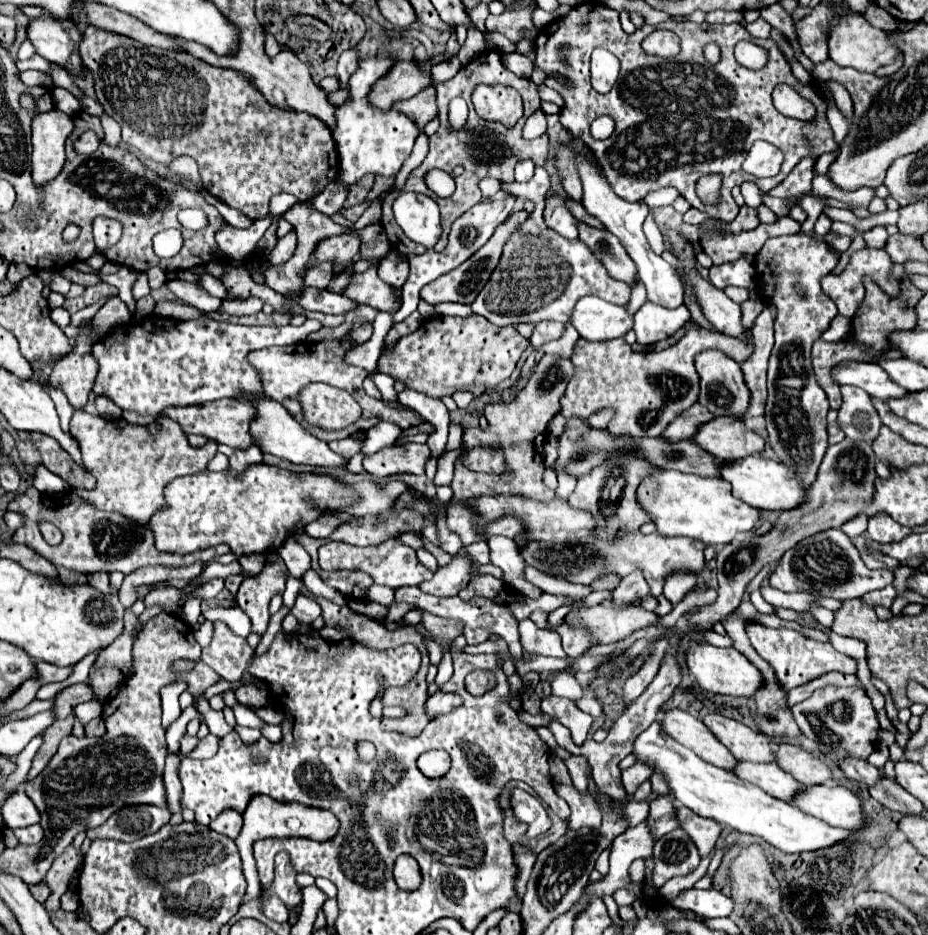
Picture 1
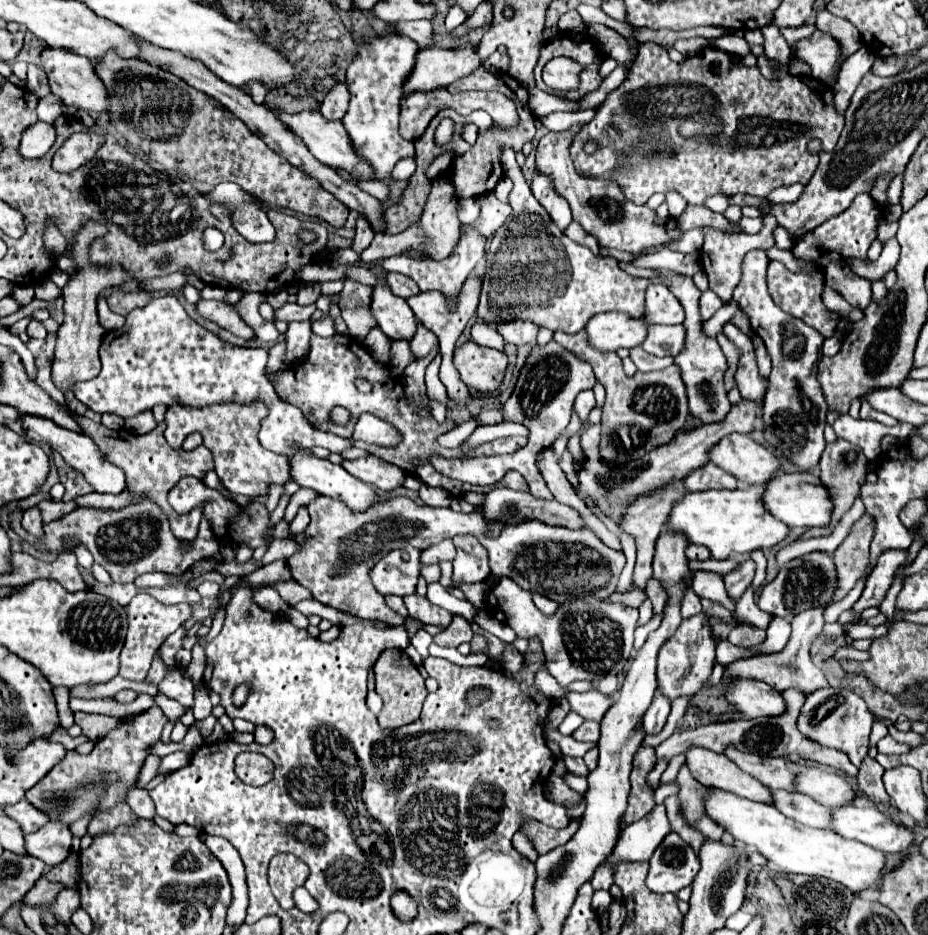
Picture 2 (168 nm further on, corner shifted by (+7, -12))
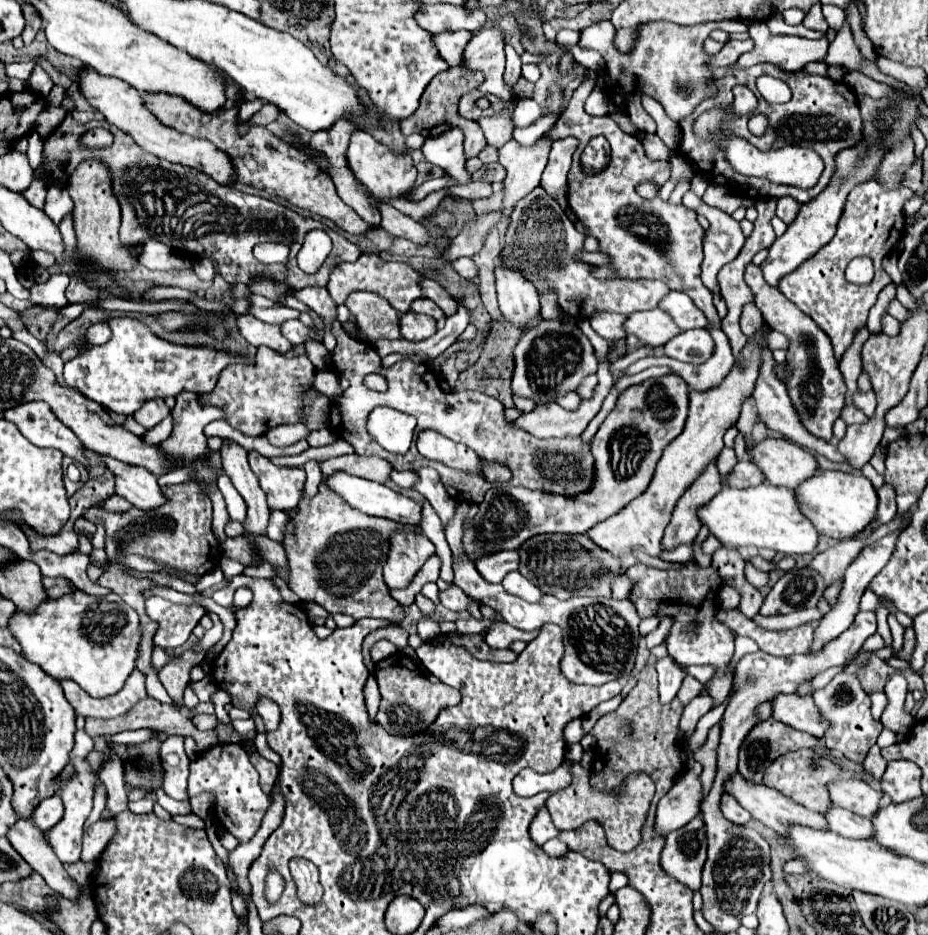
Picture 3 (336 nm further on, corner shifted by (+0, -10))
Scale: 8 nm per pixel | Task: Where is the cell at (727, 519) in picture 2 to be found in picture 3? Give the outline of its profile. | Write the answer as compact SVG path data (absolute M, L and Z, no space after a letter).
M761 484L755 488L723 488L705 508L699 510L701 522L711 534L727 548L771 548L789 556L811 554L819 542L819 532L801 514L797 506L797 494L789 488L779 488L771 484Z

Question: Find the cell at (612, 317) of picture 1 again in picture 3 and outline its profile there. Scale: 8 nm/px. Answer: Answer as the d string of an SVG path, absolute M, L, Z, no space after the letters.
M661 308L631 314L625 322L625 330L627 334L635 334L641 342L649 346L665 346L665 342L683 332L675 324L675 320Z

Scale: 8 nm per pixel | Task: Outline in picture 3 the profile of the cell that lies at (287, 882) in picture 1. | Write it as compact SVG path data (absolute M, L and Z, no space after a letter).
M295 858L289 864L291 864L289 868L291 868L291 874L293 874L297 890L299 890L299 898L305 904L317 904L321 900L321 894L323 894L317 868L311 862L305 862L303 858Z

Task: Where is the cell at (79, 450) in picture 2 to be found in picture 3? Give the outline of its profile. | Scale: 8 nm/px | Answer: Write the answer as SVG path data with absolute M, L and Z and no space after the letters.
M105 458L105 464L115 474L115 494L129 500L139 510L153 510L165 504L165 496L157 484L157 476L137 466L125 466L115 458Z

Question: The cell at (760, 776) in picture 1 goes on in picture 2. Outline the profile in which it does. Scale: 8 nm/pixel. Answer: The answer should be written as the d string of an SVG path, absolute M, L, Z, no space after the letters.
M770 790L770 794L774 808L778 808L784 816L810 828L830 828L830 810L816 804L808 796L788 790Z

